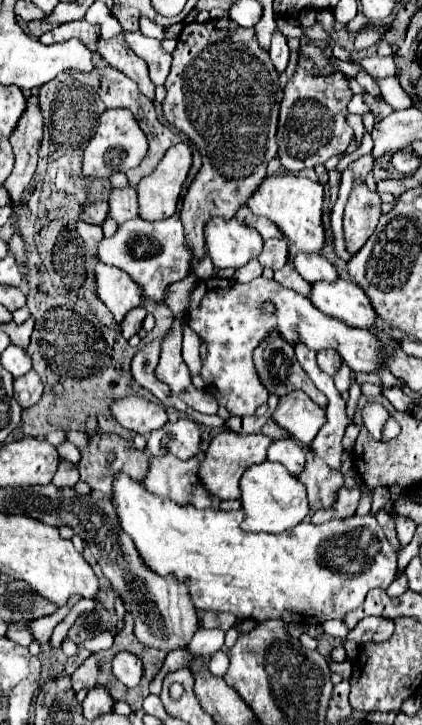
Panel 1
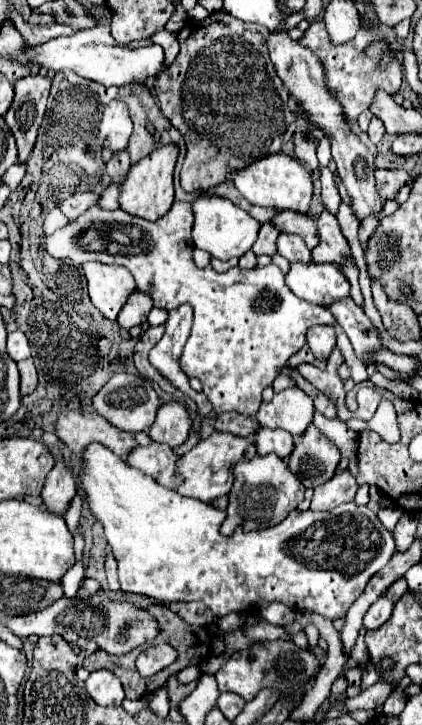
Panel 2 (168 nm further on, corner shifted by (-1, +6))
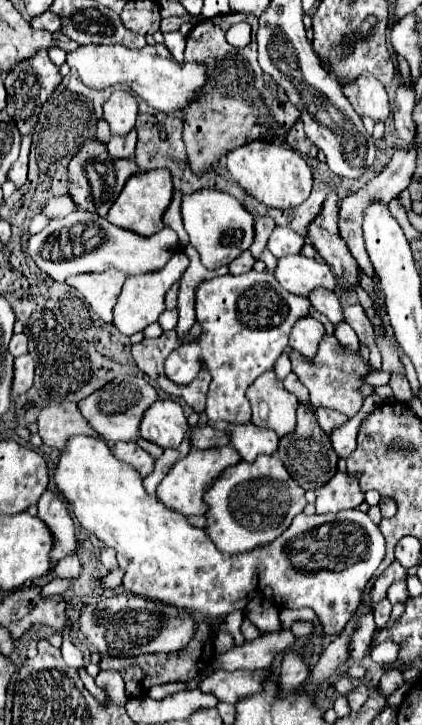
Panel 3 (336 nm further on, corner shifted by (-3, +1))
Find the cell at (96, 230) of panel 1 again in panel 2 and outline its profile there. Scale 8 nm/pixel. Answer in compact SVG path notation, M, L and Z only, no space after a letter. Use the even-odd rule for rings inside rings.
M54 208L54 210L44 218L44 232L46 232L46 234L52 234L52 232L56 232L58 228L64 228L64 224L68 224L68 218L66 218L58 208Z

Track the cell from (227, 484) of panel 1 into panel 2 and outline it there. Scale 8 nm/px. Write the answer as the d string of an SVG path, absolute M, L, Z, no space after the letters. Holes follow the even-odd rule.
M214 432L212 436L200 440L190 452L180 458L178 472L184 484L176 488L178 494L198 498L202 502L212 502L218 496L226 496L232 488L232 468L242 460L252 460L256 456L256 444L244 436L232 436L230 432Z

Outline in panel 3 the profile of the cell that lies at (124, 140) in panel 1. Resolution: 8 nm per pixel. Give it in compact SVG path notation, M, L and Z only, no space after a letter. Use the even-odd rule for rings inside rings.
M118 89L104 103L104 119L110 123L110 131L116 135L126 135L130 129L134 129L136 115L138 103L136 97L128 91Z

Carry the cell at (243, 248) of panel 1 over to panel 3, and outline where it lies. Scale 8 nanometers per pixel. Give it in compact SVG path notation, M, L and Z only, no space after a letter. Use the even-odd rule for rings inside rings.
M198 189L194 193L182 195L182 221L190 237L190 245L200 253L202 265L208 269L218 269L234 261L242 251L252 245L254 237L254 217L242 207L242 203L218 189Z

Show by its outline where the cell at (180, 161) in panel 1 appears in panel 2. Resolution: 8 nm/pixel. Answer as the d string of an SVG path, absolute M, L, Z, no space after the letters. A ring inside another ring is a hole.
M166 144L166 146L160 146L158 150L150 152L140 162L136 162L128 170L126 182L120 188L120 208L134 214L134 216L146 218L146 220L162 218L168 212L168 208L172 208L172 202L174 202L172 178L174 178L176 160L178 160L176 144Z

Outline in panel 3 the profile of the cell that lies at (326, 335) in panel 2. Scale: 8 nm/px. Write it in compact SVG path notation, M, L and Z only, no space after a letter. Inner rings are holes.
M306 315L290 331L290 347L300 351L306 357L312 357L318 351L318 343L322 341L324 333L326 331L324 331L322 323L312 319L310 315Z

